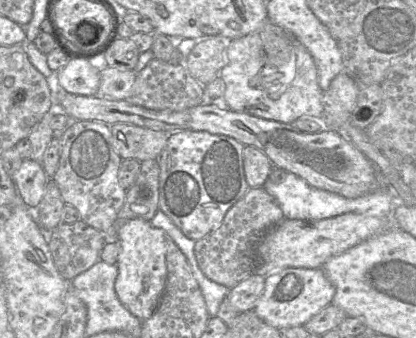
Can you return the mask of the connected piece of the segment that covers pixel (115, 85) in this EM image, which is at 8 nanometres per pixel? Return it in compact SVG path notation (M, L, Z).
M102 66L100 67L100 85L96 96L110 100L126 100L135 79L135 71L121 71Z

